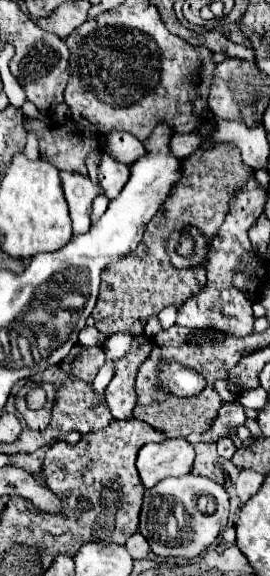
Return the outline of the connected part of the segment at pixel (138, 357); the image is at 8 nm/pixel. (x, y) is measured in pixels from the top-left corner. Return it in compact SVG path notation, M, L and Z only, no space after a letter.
M140 334L134 338L134 344L130 352L116 360L116 374L110 380L106 388L106 402L116 420L128 420L132 418L132 410L136 406L136 392L134 392L134 382L140 364L148 358L152 350L152 342Z

